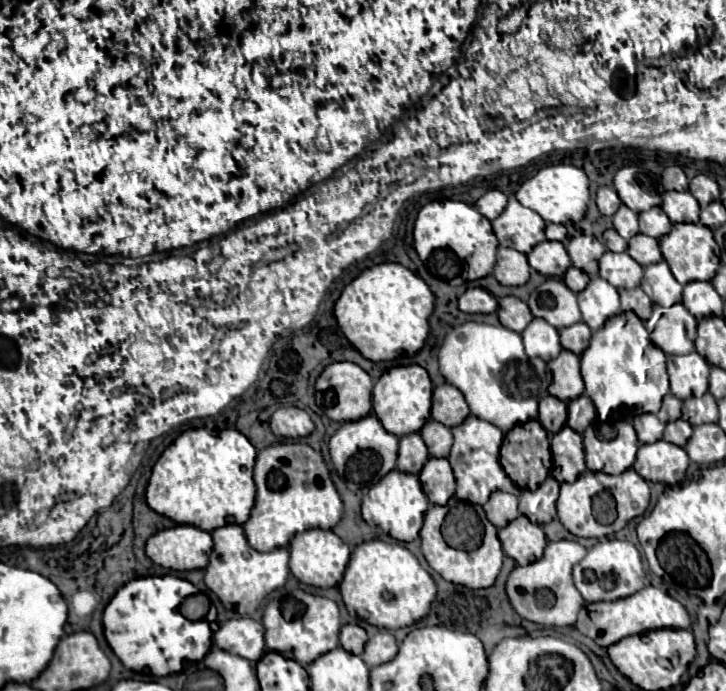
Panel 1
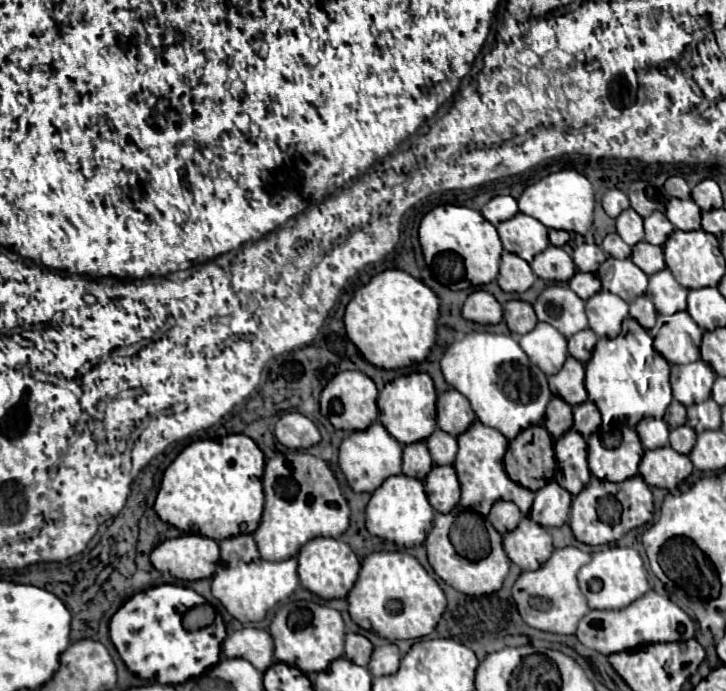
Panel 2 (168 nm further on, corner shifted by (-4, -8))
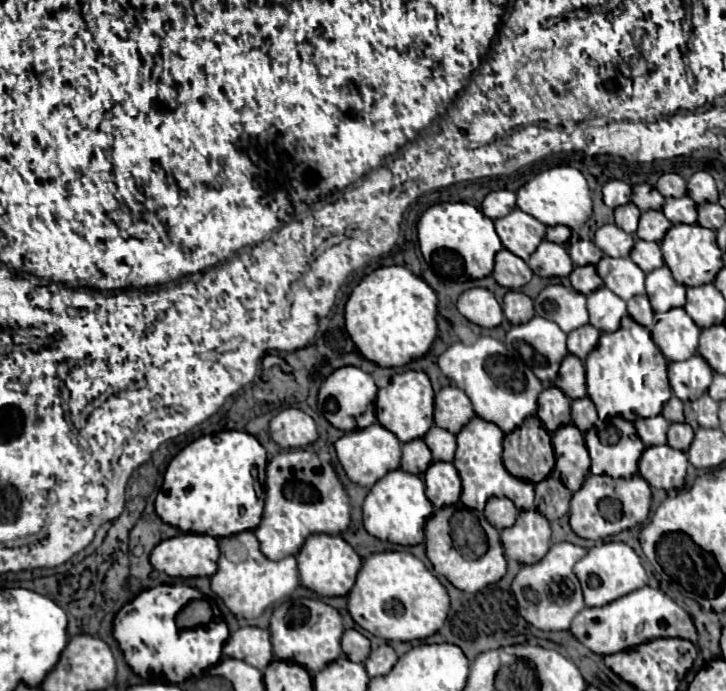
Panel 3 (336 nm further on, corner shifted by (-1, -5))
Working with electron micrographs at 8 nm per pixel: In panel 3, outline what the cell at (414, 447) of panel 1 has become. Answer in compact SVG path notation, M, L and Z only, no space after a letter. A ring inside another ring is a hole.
M423 439L403 443L403 457L401 457L401 469L403 471L423 477L423 473L431 465L431 461L433 461L431 451L427 449Z

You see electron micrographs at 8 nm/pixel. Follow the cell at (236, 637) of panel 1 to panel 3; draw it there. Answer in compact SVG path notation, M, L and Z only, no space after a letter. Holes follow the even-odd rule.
M241 627L229 637L229 641L223 647L223 653L247 661L259 671L265 671L267 665L273 661L269 631L261 627Z

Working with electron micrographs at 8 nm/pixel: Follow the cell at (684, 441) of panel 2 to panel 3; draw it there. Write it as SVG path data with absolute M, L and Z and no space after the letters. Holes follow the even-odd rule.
M671 423L667 433L667 445L679 451L687 451L693 441L693 429L687 423Z

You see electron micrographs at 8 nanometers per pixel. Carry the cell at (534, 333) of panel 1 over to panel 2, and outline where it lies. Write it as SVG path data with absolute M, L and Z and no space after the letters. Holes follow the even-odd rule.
M538 322L532 332L524 334L520 346L528 354L530 362L546 372L546 376L558 372L568 356L566 338L546 322Z

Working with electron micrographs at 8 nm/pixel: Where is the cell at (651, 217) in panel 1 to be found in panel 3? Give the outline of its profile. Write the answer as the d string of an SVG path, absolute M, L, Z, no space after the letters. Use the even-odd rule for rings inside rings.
M651 209L651 211L641 213L641 217L639 217L639 229L637 229L635 235L639 239L643 239L643 241L655 241L655 243L659 243L665 237L665 233L669 231L669 227L671 227L671 223L667 221L667 217L661 211Z

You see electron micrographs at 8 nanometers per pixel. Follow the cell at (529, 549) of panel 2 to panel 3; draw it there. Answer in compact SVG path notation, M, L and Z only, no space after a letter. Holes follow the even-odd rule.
M537 509L521 511L515 525L501 531L501 543L507 557L523 565L535 563L551 545L549 521Z

